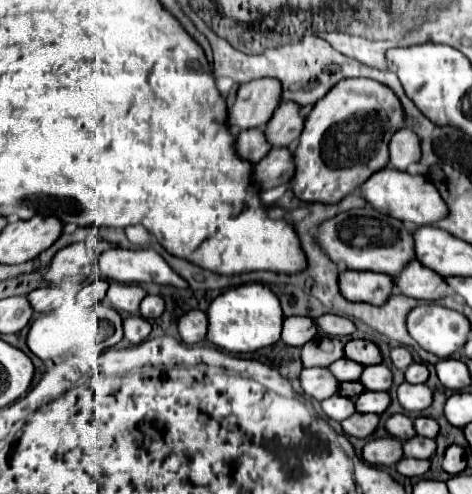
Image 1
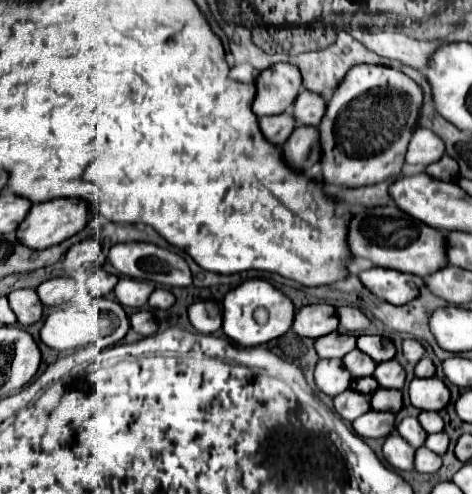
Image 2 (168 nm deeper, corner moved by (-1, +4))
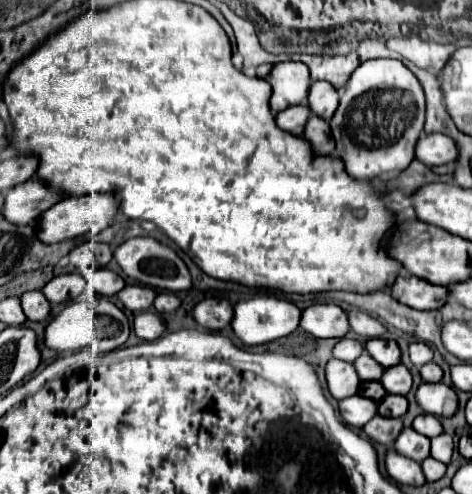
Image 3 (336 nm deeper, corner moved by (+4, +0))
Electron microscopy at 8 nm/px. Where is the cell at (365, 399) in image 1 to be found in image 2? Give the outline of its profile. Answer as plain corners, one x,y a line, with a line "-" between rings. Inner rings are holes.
378,389
374,391
372,399
372,409
376,411
390,411
390,413
398,413
402,409
402,393
396,389

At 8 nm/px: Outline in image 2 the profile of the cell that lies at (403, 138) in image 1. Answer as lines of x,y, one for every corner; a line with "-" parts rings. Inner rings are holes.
418,127
412,135
412,139
410,139
408,153
406,153
406,163
430,165
430,163
438,161
444,155
444,151
446,151
444,141
436,133
432,133
430,129

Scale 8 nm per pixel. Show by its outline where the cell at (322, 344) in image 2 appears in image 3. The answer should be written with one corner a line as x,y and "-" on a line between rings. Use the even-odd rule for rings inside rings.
343,337
343,339
333,347
333,357
335,357
335,359
341,359
341,361
353,363
363,351
365,351
365,349
363,349
363,343
361,343
361,341

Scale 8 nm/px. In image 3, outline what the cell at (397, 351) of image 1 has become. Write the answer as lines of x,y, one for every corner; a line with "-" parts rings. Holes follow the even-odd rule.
415,341
415,343
409,345
409,357
411,357
415,367
421,367
421,365
425,365
433,359
433,351
431,351
429,345
425,345
421,341

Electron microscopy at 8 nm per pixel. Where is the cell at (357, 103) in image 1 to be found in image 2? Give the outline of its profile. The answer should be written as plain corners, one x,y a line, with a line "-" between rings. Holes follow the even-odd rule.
354,65
326,107
320,129
322,181
362,187
398,177
410,137
418,125
424,93
408,75
386,65

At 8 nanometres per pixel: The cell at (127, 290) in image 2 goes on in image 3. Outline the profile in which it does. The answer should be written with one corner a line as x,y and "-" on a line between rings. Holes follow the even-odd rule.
125,285
117,297
119,301
131,309
131,311
147,311
155,299
157,291
151,287
143,287
143,285

